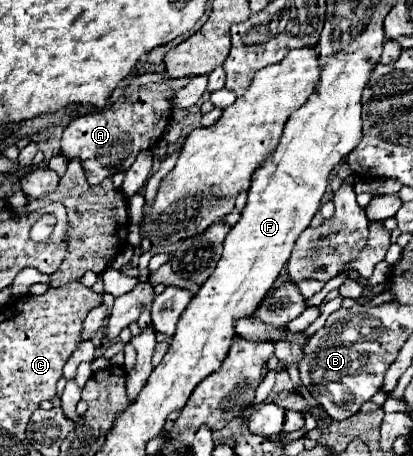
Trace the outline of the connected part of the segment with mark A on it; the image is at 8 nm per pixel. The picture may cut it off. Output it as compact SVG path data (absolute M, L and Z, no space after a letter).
M146 72L134 76L130 86L114 102L112 108L78 116L64 128L62 154L68 160L82 160L90 184L100 184L104 178L116 172L126 172L138 152L152 148L162 138L172 116L172 98L188 82L188 76L170 78L166 76L166 72Z

